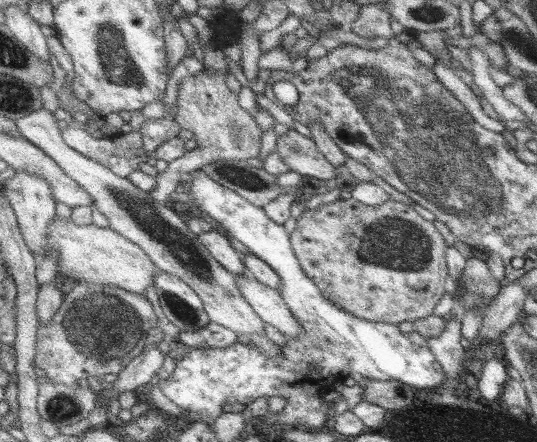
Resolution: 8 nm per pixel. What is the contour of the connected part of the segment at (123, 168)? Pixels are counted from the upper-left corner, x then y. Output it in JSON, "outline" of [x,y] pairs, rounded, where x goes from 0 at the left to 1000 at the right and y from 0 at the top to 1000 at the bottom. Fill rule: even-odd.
{"outline":[[[130,278],[123,281],[114,303],[117,321],[128,328],[128,335],[196,376],[222,403],[240,400],[244,389],[272,380],[279,357],[270,348],[270,339],[264,339],[264,308],[259,296],[181,317],[169,310],[155,285]]]}

